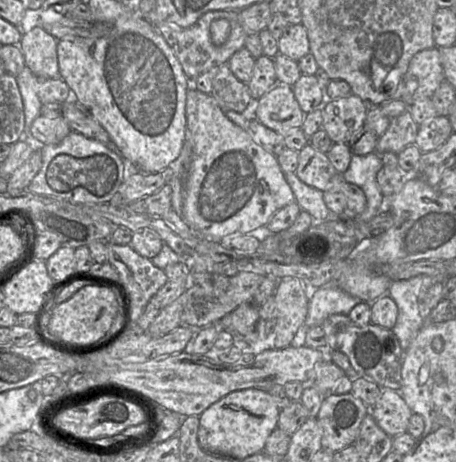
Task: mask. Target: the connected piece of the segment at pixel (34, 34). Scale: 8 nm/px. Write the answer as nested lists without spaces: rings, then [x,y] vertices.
[[[35,26],[24,32],[18,43],[25,65],[38,78],[58,78],[59,68],[57,60],[58,40],[44,30],[42,26]]]

